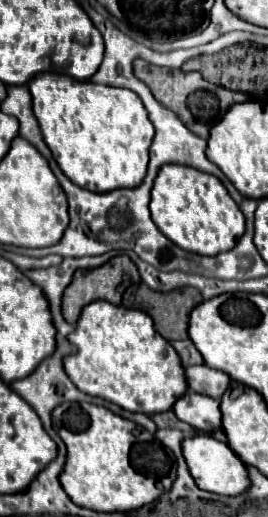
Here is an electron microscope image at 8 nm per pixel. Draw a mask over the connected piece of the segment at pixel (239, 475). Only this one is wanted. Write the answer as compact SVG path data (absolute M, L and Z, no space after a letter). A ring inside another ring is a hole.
M197 434L197 436L185 438L181 442L181 450L183 450L183 458L189 466L189 472L201 490L233 496L233 494L245 492L245 488L249 486L245 464L239 460L239 456L227 444L215 440L213 436Z

